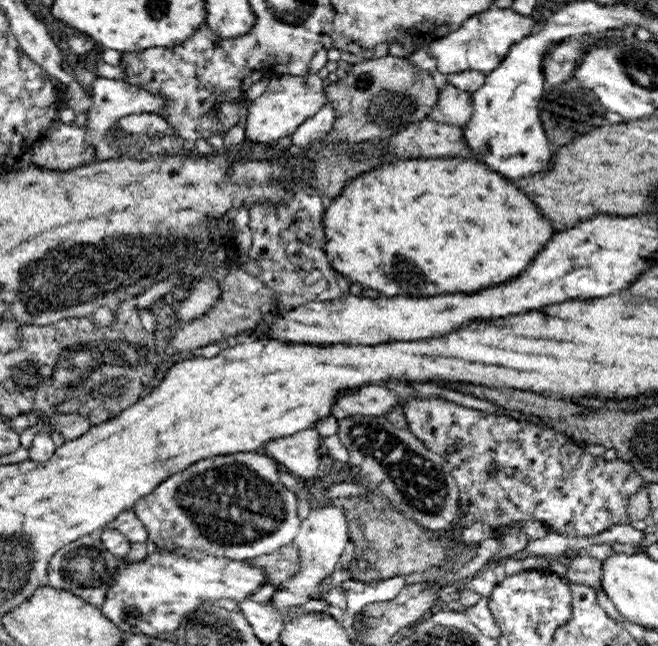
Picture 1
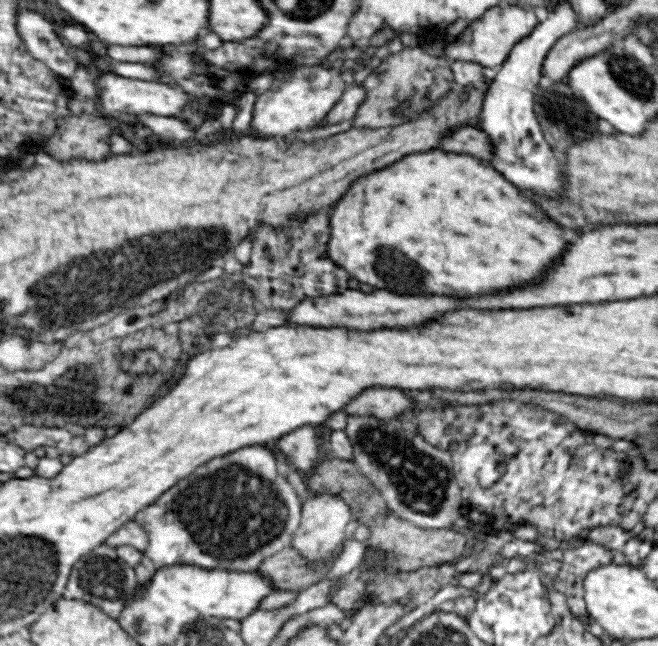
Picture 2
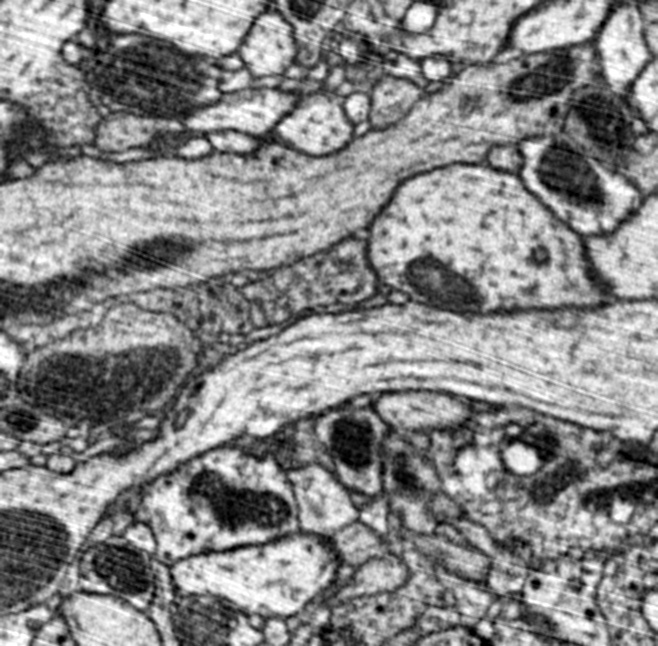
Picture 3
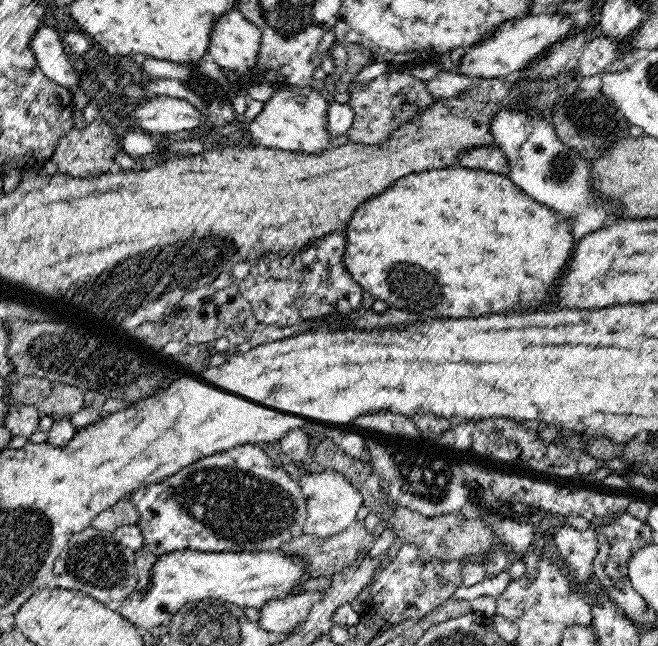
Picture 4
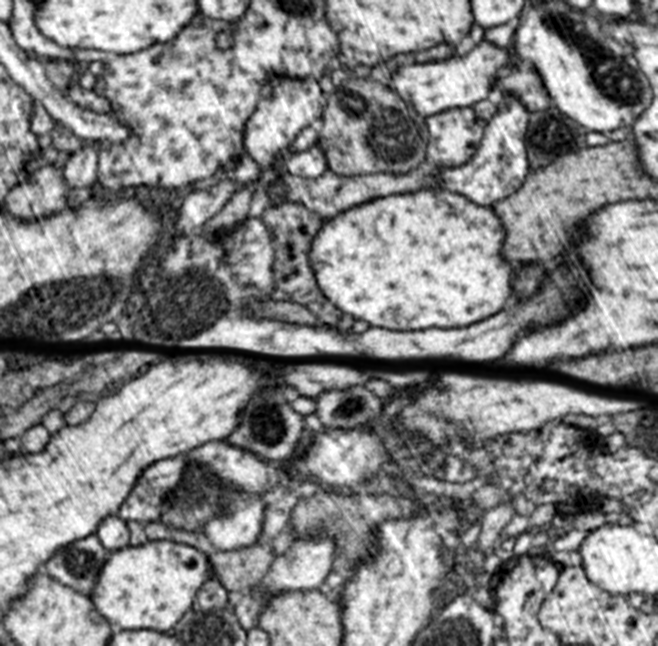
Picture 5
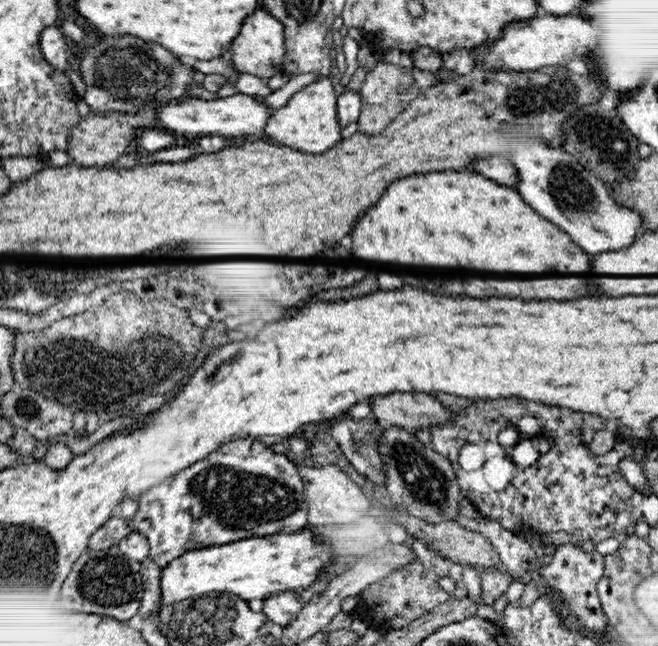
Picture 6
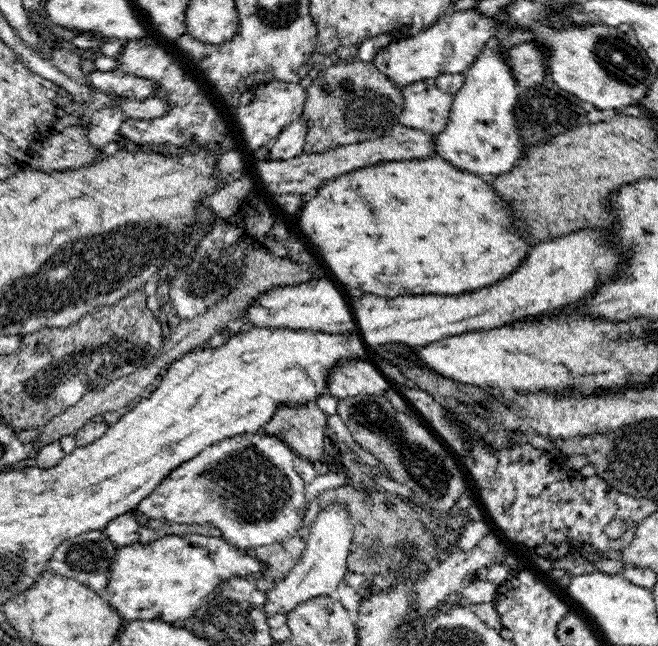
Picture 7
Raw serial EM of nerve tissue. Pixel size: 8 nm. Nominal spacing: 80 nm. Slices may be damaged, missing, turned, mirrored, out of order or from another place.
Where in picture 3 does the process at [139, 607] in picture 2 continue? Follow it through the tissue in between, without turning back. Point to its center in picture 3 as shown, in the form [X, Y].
[278, 581]

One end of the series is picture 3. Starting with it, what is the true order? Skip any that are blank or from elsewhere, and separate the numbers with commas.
3, 6, 4, 2, 1, 7, 5

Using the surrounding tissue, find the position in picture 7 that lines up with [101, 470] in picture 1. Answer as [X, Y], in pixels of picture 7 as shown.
[113, 471]

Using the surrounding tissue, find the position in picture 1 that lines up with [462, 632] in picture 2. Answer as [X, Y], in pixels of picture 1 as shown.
[468, 634]

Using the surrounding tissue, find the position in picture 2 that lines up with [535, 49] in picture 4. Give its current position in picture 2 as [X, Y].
[523, 39]

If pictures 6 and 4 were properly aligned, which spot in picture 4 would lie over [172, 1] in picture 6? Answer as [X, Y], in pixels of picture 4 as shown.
[161, 5]

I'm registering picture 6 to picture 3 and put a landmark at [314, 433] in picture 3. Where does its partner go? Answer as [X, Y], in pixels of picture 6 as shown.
[328, 435]

